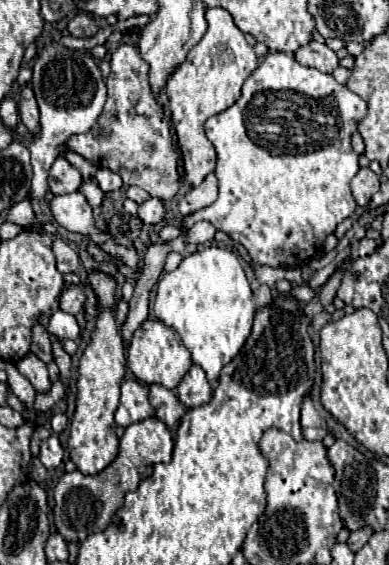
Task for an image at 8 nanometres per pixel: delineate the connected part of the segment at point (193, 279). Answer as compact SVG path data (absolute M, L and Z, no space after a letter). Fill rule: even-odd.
M206 247L202 251L186 255L172 273L164 273L162 279L158 281L154 315L166 327L172 327L180 335L182 343L186 345L186 349L192 355L194 365L204 369L210 383L218 381L220 369L236 357L236 353L240 351L240 347L248 339L248 335L252 331L254 311L256 311L256 305L252 301L252 289L246 281L244 269L242 269L236 253L222 249L222 247Z

